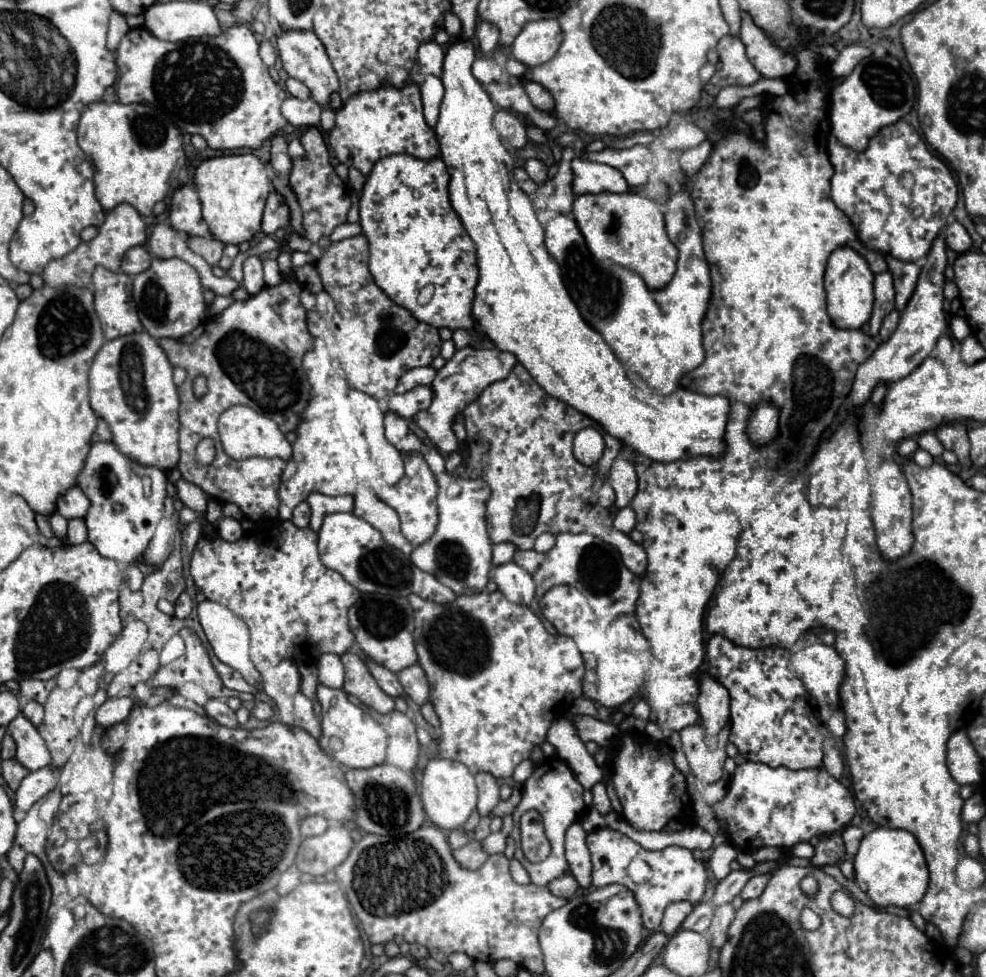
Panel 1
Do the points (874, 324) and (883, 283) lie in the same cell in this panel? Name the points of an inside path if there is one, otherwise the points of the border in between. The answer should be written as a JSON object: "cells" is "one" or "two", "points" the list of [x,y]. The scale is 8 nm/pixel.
{"cells":"one","points":[[879,304]]}

